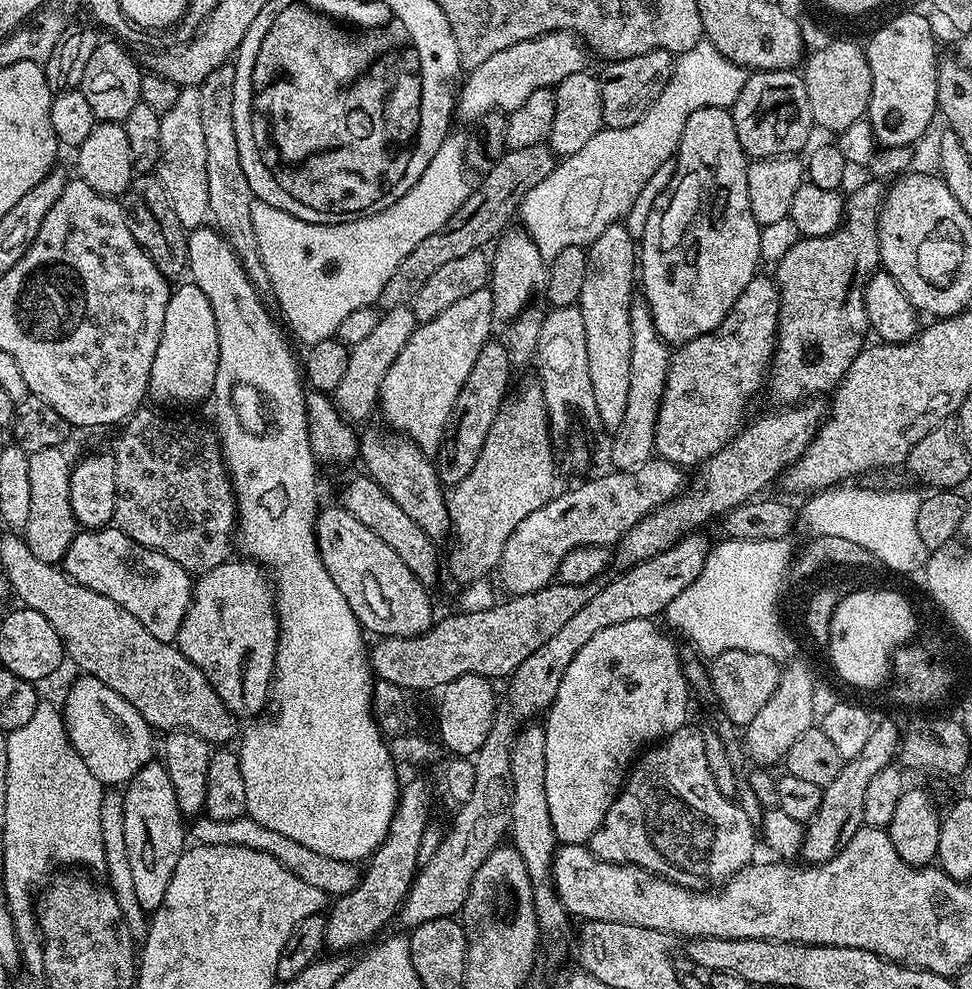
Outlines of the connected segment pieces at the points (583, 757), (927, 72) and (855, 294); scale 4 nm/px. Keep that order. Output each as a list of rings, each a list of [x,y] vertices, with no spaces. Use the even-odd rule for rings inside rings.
[[[635,620],[634,622],[618,622],[618,626],[606,626],[606,630],[598,630],[598,634],[594,634],[594,638],[590,638],[590,642],[586,642],[586,646],[578,650],[578,654],[574,654],[574,662],[566,666],[562,674],[562,682],[558,682],[556,697],[546,713],[548,721],[543,721],[542,727],[546,734],[546,803],[550,806],[550,822],[554,824],[554,834],[560,844],[588,844],[598,830],[602,818],[606,818],[610,806],[616,801],[616,795],[624,787],[625,779],[637,757],[649,746],[655,745],[689,723],[690,689],[684,678],[682,656],[676,653],[671,638],[663,636],[654,625],[652,620]]]
[[[923,11],[904,12],[888,20],[866,43],[870,66],[870,102],[866,119],[876,136],[877,145],[885,149],[915,145],[924,131],[938,116],[938,41],[930,30],[930,22]]]
[[[868,178],[865,181],[861,188],[847,193],[844,219],[839,228],[825,236],[797,239],[796,244],[790,246],[790,250],[786,250],[784,257],[775,265],[774,279],[780,291],[780,321],[776,327],[776,350],[766,377],[766,392],[780,403],[777,405],[795,406],[835,392],[846,370],[850,370],[850,362],[854,362],[854,358],[858,358],[866,346],[864,335],[869,335],[870,329],[866,318],[864,288],[866,278],[881,267],[876,223],[886,188],[879,179]]]

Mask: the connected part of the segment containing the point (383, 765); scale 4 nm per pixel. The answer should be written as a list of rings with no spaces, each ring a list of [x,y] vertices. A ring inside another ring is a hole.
[[[201,226],[191,229],[187,238],[187,275],[192,275],[189,276],[191,283],[206,294],[218,326],[218,374],[211,399],[216,400],[214,431],[232,479],[232,493],[236,495],[238,548],[247,559],[270,573],[274,581],[276,618],[280,622],[271,690],[271,695],[280,696],[280,701],[276,712],[269,711],[253,719],[238,740],[247,815],[262,822],[266,830],[278,830],[278,834],[286,834],[286,838],[294,838],[294,842],[326,854],[326,858],[364,862],[390,830],[402,784],[396,781],[398,768],[392,759],[389,741],[372,713],[374,673],[366,644],[364,648],[366,633],[350,610],[350,602],[342,598],[342,590],[334,586],[334,578],[330,578],[316,545],[318,461],[308,441],[302,372],[298,360],[292,357],[289,337],[280,333],[277,317],[268,313],[265,297],[246,278],[236,251],[224,237],[215,227]]]

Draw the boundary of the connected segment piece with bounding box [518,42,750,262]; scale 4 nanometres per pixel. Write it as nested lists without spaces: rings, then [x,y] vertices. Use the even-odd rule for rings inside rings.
[[[701,42],[690,52],[683,53],[684,68],[688,72],[673,71],[671,80],[658,94],[658,98],[634,122],[634,126],[625,128],[601,128],[578,154],[565,156],[557,163],[556,168],[526,198],[520,203],[519,219],[524,219],[523,231],[534,242],[534,246],[544,255],[545,261],[551,262],[566,246],[578,246],[584,248],[606,230],[606,226],[617,223],[636,204],[636,199],[644,192],[644,187],[656,176],[656,171],[664,163],[675,157],[676,150],[680,146],[682,130],[686,126],[686,118],[694,114],[694,110],[703,108],[726,108],[731,109],[733,102],[738,98],[746,78],[750,74],[749,69],[740,68],[734,62],[730,62],[718,50],[707,42]]]

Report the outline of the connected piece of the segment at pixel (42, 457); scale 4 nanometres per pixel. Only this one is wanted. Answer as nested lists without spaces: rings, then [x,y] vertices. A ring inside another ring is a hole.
[[[63,447],[28,453],[30,462],[30,522],[22,535],[41,562],[59,565],[78,531],[74,497],[70,494],[72,464]]]

